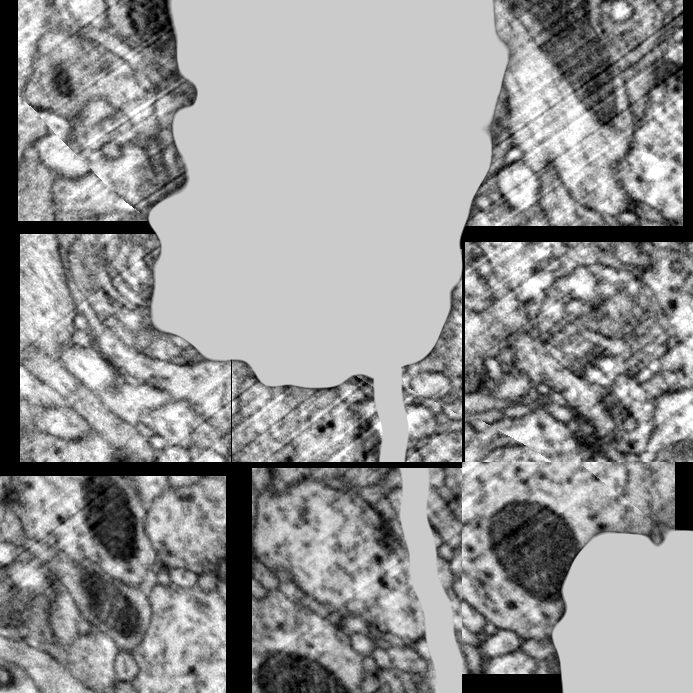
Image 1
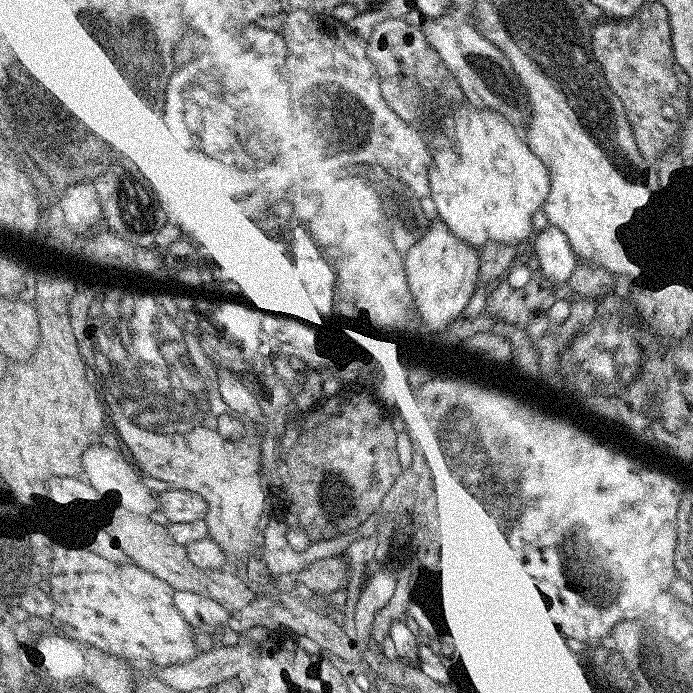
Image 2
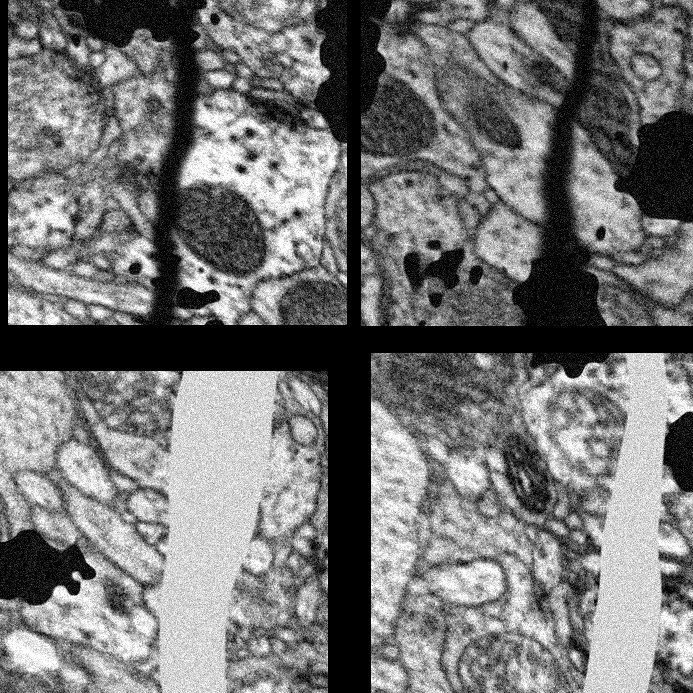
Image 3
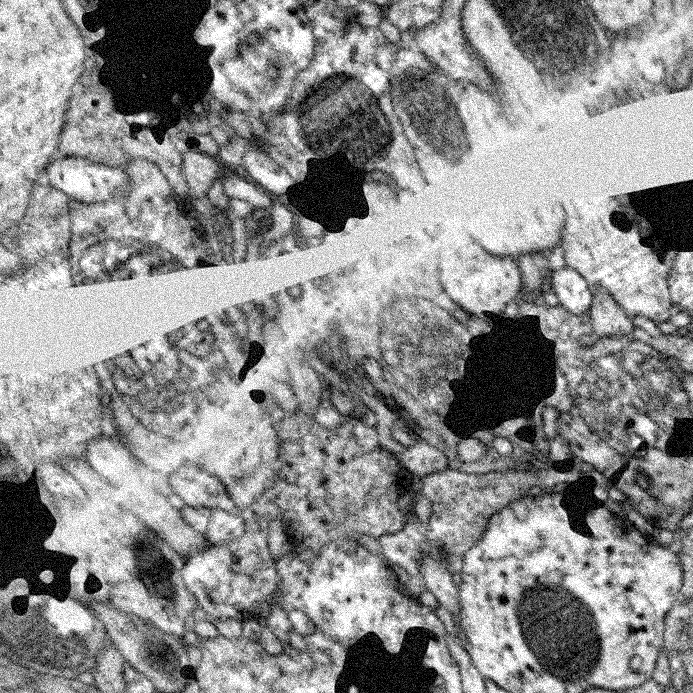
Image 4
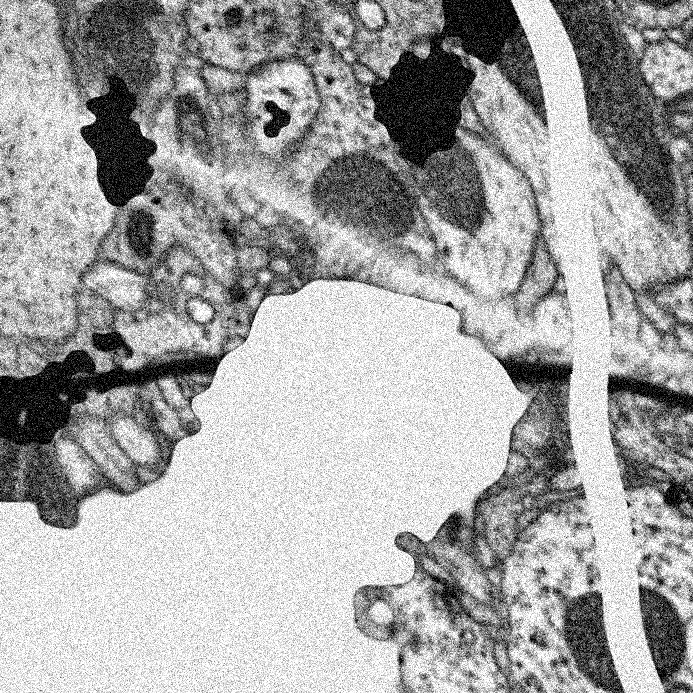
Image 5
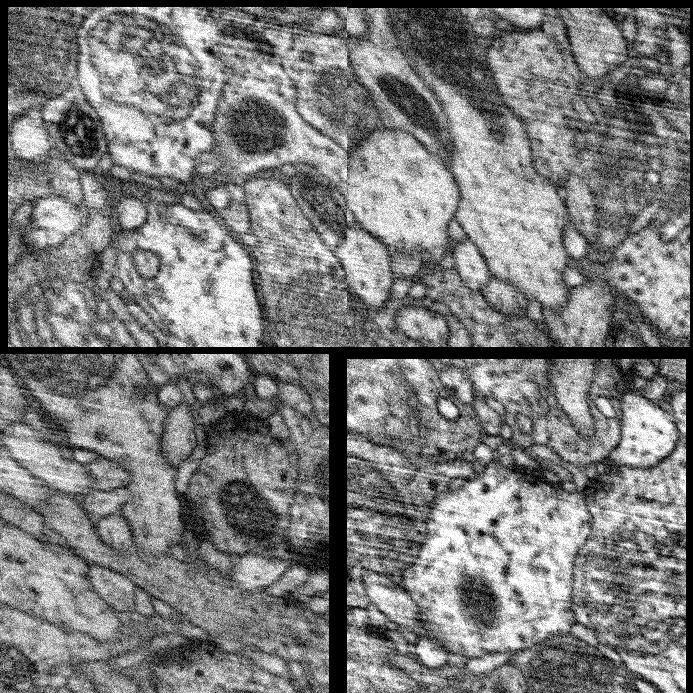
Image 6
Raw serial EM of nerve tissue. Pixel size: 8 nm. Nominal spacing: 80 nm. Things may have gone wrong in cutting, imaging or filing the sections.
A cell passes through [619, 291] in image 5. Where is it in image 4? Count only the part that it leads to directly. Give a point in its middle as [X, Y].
[610, 320]

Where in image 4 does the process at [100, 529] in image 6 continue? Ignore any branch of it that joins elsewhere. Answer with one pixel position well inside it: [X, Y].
[226, 528]

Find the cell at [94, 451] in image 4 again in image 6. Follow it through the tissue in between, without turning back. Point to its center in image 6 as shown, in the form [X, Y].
[43, 457]

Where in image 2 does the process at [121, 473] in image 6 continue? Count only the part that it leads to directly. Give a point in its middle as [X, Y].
[179, 506]

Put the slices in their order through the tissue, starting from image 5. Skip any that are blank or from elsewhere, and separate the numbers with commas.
5, 1, 4, 3, 2, 6

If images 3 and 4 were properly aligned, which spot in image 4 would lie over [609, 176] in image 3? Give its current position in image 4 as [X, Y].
[643, 255]

